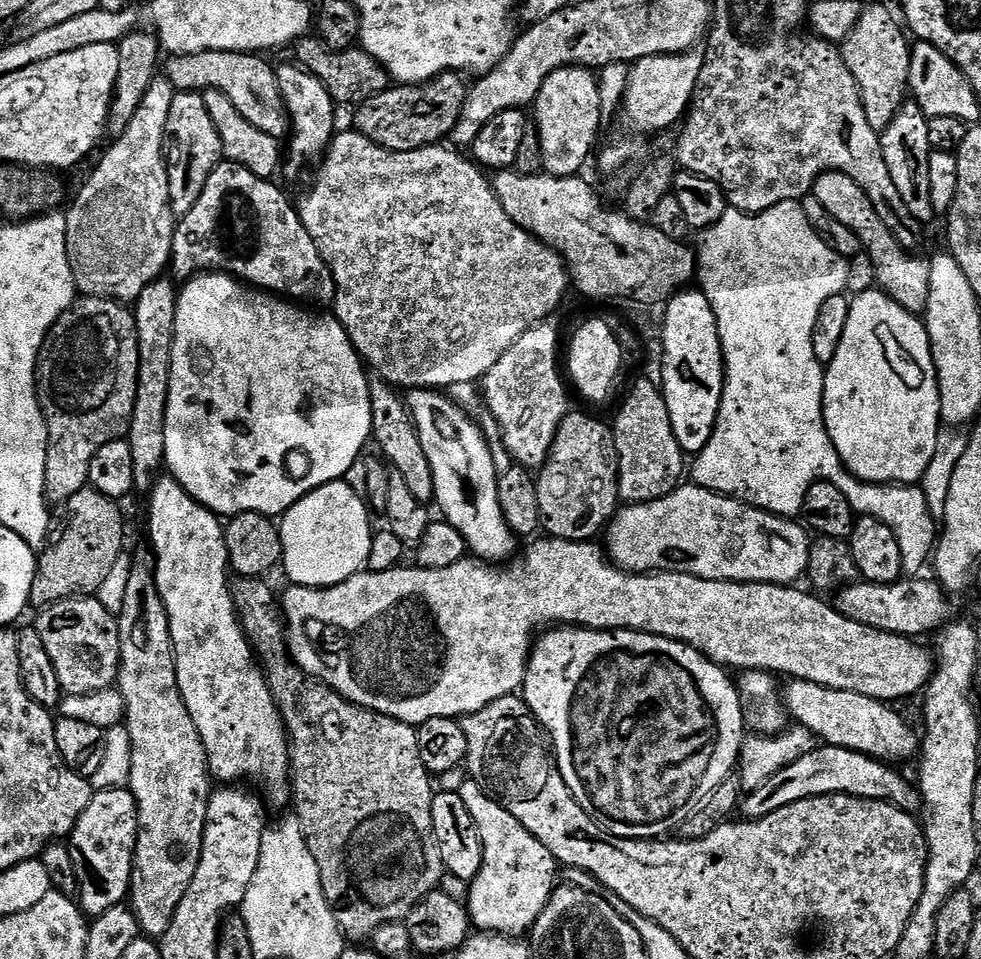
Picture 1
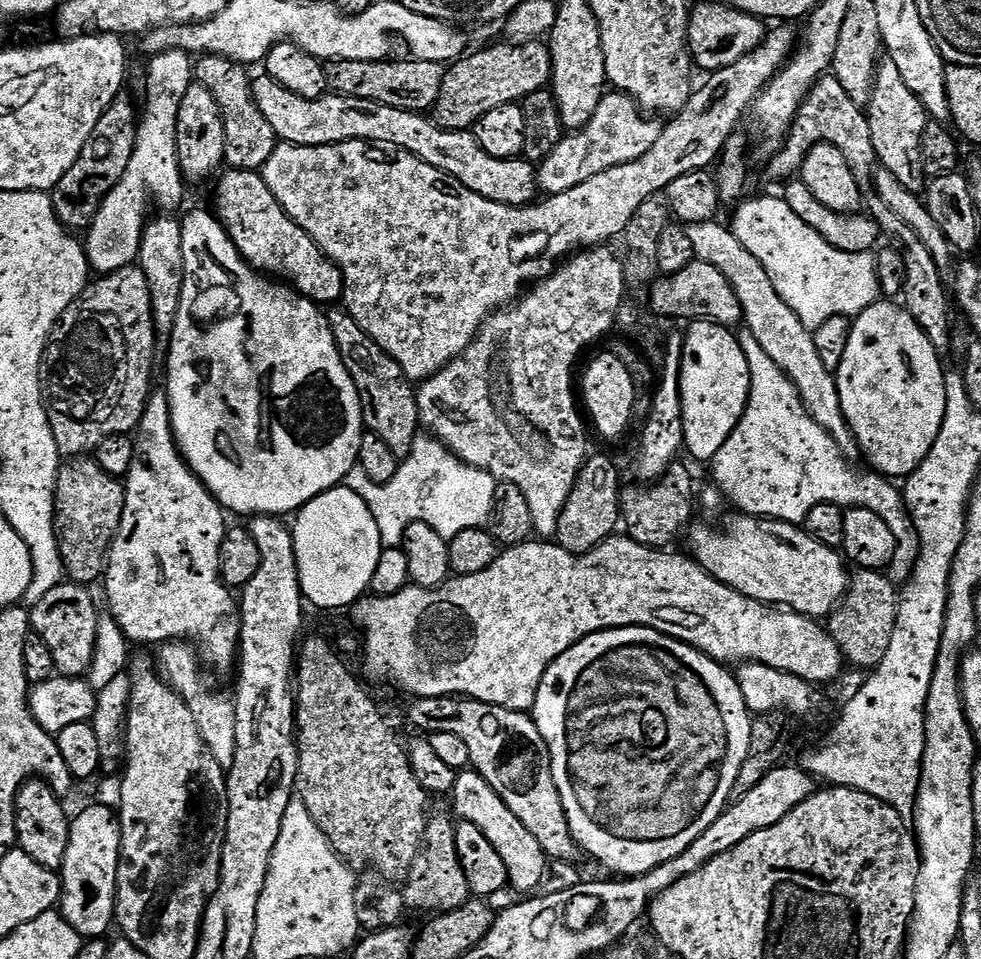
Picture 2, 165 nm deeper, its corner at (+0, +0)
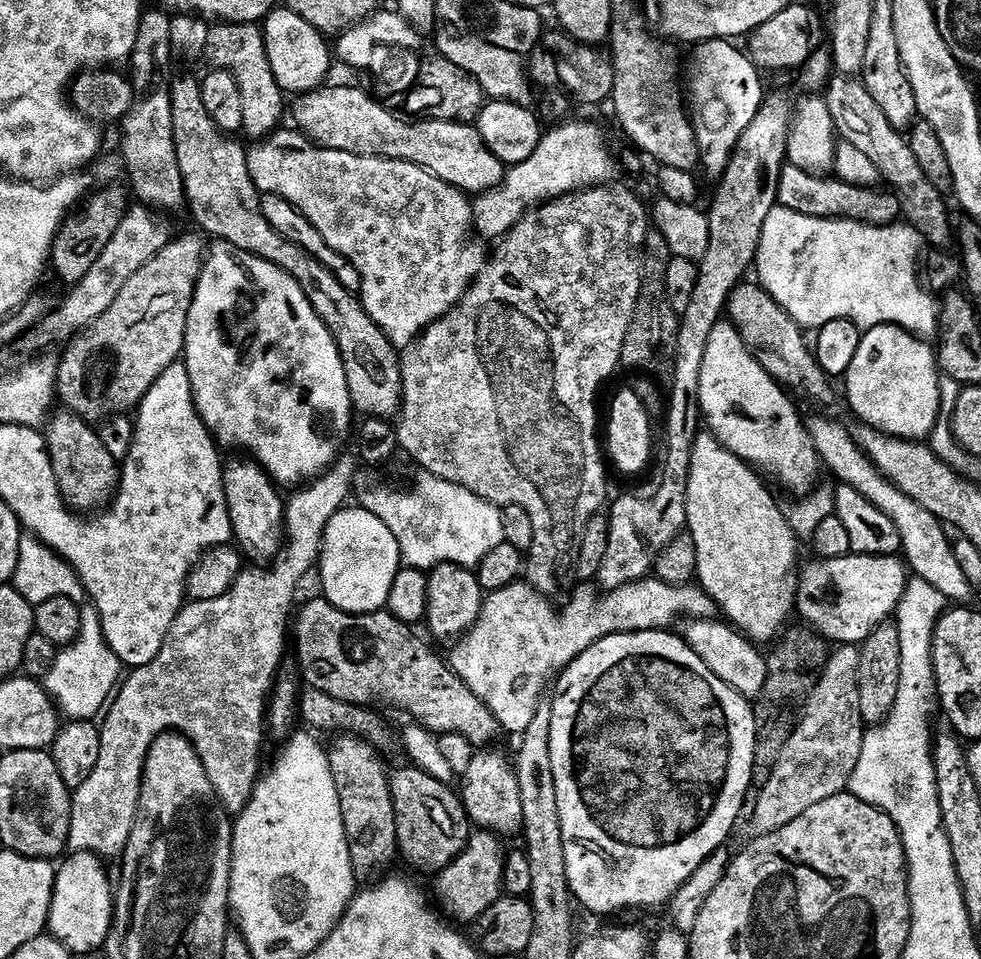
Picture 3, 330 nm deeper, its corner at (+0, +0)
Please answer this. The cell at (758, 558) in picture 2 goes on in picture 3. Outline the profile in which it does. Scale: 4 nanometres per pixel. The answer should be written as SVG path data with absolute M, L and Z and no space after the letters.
M849 554L843 556L842 558L830 558L829 560L825 560L823 558L813 559L813 564L808 564L798 576L798 583L794 588L794 608L798 613L800 611L800 616L805 625L811 626L815 631L819 632L821 636L824 637L825 640L829 642L835 642L837 645L842 644L855 644L857 646L863 644L865 638L868 637L869 634L872 633L873 630L879 626L879 624L885 623L895 613L896 607L900 604L900 599L902 598L902 594L906 590L906 586L908 585L908 581L910 579L909 569L906 567L905 561L903 559L897 558L896 556L858 556L855 554Z

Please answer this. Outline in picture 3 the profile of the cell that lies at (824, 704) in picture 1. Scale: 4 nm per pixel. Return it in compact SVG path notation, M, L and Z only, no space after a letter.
M723 619L692 620L689 625L689 628L682 632L682 636L698 654L698 658L702 658L702 662L706 662L706 666L710 666L710 670L714 670L714 674L718 674L718 678L726 682L726 686L730 686L745 700L755 701L756 697L762 694L762 686L766 686L768 677L765 653L760 653L745 633Z

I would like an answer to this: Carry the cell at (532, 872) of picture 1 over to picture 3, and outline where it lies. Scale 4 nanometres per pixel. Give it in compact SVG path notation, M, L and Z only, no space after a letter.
M480 750L473 755L470 766L462 774L464 785L458 788L458 795L464 801L464 809L468 811L468 819L477 829L494 832L501 838L507 838L519 833L523 826L522 812L522 794L519 790L519 778L514 771L513 765L507 764L500 756L495 756L494 753L488 752L492 750Z

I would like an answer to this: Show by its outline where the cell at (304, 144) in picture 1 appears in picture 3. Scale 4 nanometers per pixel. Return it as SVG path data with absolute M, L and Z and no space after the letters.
M277 6L262 21L266 58L270 58L270 70L278 78L278 86L285 94L303 94L317 91L325 83L328 71L334 63L333 49L328 46L325 33L319 28L310 26L306 18L294 14L294 10Z

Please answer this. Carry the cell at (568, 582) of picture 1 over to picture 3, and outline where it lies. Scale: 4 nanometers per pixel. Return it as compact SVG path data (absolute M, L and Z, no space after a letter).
M645 578L603 594L601 600L580 596L561 612L552 608L545 593L537 592L527 582L517 582L485 595L474 623L455 641L457 644L446 659L464 685L492 711L505 733L523 734L527 730L542 704L540 695L548 679L550 684L554 674L597 640L615 636L617 632L668 630L683 616L711 620L718 612L712 597L691 583L672 585L657 578Z

